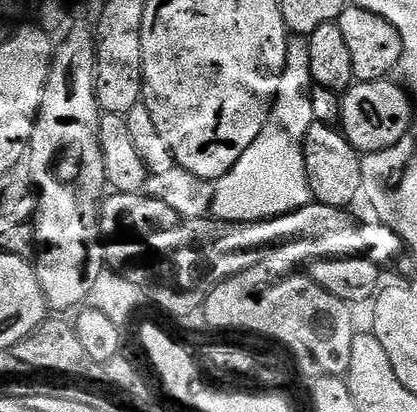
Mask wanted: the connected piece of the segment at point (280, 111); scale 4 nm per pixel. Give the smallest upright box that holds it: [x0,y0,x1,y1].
[210,38,316,223]

